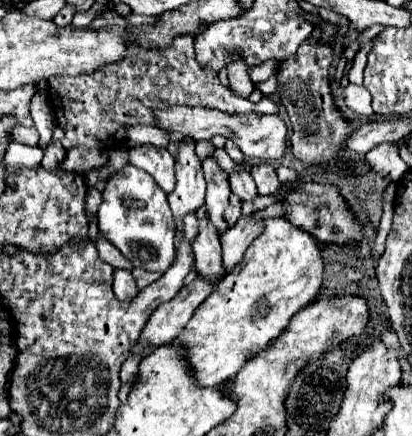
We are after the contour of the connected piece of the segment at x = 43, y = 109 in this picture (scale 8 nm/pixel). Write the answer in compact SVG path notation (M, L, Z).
M36 93L30 101L30 115L39 134L38 146L44 150L52 139L52 129L54 129L54 111L50 109L48 99Z

